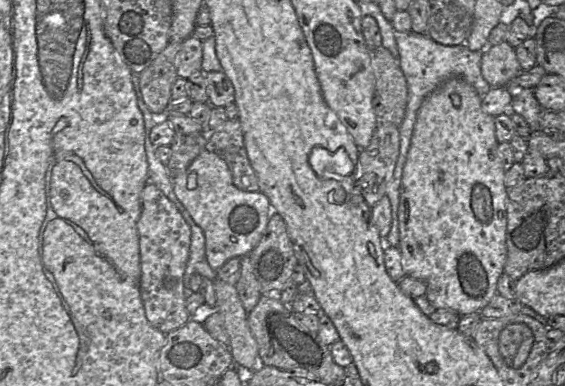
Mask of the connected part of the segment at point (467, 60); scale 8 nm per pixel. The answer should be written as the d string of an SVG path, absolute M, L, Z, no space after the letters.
M394 30L395 39L399 52L400 68L407 82L407 105L402 123L399 126L400 146L399 154L394 168L392 178L387 183L385 195L390 200L392 210L391 229L385 238L381 237L383 249L389 246L399 246L399 227L398 227L398 205L399 193L402 178L402 171L406 161L407 152L410 146L411 135L416 120L417 111L424 99L436 90L443 81L453 75L464 78L468 83L480 89L482 98L491 89L491 86L481 74L480 64L484 51L471 51L464 44L455 46L441 45L432 40L427 34L416 34L413 32L402 33Z

